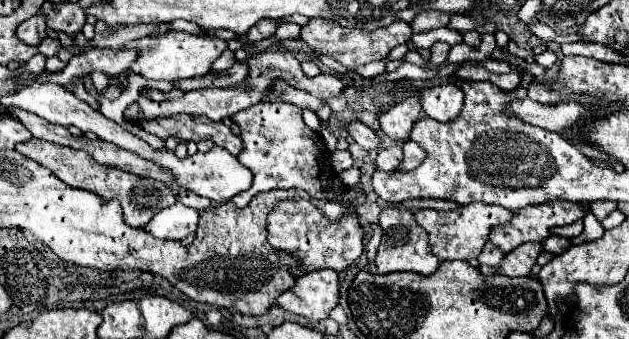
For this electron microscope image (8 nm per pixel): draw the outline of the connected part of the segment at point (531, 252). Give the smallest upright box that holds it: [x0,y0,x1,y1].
[496,243,542,277]

